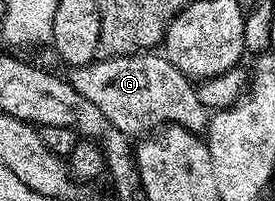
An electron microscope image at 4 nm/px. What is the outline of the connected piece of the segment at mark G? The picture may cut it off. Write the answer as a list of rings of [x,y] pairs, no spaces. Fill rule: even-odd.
[[[149,51],[138,52],[136,56],[99,58],[70,69],[69,79],[73,87],[85,94],[111,125],[128,138],[142,137],[160,126],[188,128],[196,134],[206,129],[209,110],[201,102],[196,85],[181,74],[166,55]]]

